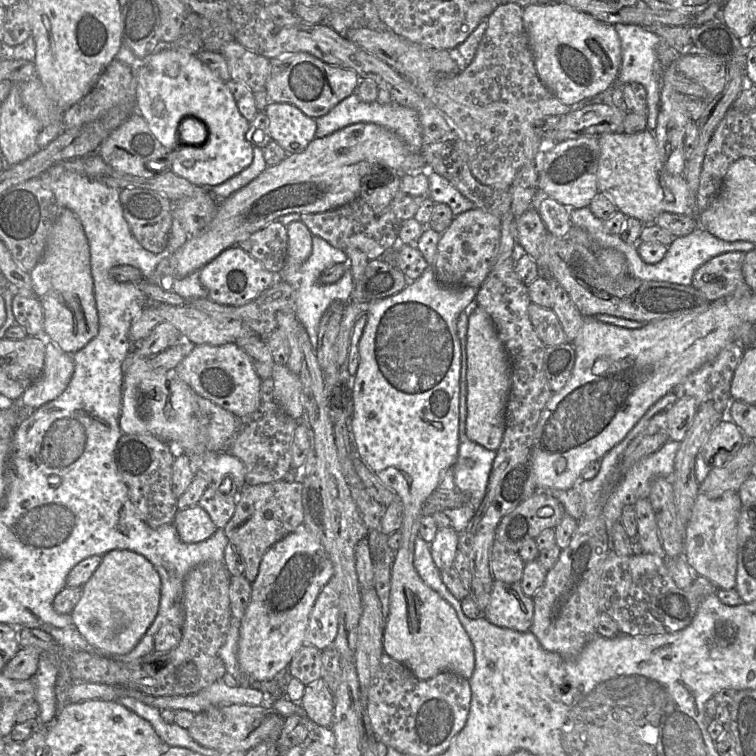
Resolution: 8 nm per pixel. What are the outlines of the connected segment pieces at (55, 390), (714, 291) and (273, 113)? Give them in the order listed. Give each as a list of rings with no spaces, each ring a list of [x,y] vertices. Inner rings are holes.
[[[48,342],[43,374],[20,397],[22,406],[37,409],[59,397],[69,385],[74,369],[72,355],[62,351],[55,343]]]
[[[726,252],[713,257],[695,271],[691,286],[701,291],[710,302],[750,294],[753,291],[742,272],[746,253]]]
[[[270,102],[264,113],[269,120],[271,140],[279,144],[288,155],[304,151],[316,138],[316,120],[294,105]]]

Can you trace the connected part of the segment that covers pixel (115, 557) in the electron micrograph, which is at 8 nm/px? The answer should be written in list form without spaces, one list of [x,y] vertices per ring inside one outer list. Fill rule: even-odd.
[[[116,549],[102,556],[99,567],[82,586],[81,597],[70,613],[72,626],[98,650],[100,655],[118,659],[131,652],[154,621],[160,603],[161,579],[153,564],[130,550]]]

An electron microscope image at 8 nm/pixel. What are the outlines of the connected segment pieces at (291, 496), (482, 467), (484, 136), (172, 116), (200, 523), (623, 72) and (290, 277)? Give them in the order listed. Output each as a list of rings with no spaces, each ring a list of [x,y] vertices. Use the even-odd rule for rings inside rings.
[[[299,478],[258,485],[246,484],[240,491],[233,517],[224,527],[229,542],[236,545],[244,559],[244,576],[253,583],[266,551],[286,535],[304,525],[303,485]]]
[[[459,420],[459,441],[460,444],[458,459],[455,465],[453,466],[456,490],[460,491],[464,495],[468,504],[470,504],[473,508],[478,509],[485,498],[490,473],[497,454],[496,451],[488,450],[483,446],[471,441],[466,436],[465,420]],[[468,459],[474,461],[473,468],[468,468],[466,466],[466,461]]]
[[[516,3],[499,5],[487,18],[487,30],[470,65],[455,76],[439,77],[433,85],[422,86],[422,94],[439,108],[459,130],[467,146],[469,166],[474,177],[494,188],[510,188],[519,170],[539,155],[540,142],[534,123],[547,116],[563,116],[576,110],[557,99],[540,80],[523,23],[523,9]]]
[[[161,46],[138,61],[137,66],[133,68],[133,77],[136,78],[136,112],[146,121],[149,130],[159,143],[170,152],[171,172],[196,186],[213,188],[250,166],[253,161],[254,148],[254,145],[246,139],[250,124],[239,112],[225,82],[201,63],[196,55]],[[184,119],[195,119],[202,124],[198,128],[200,132],[191,140],[195,143],[188,143],[187,146],[179,136],[179,128]],[[185,161],[189,161],[192,167],[185,168],[183,166]]]
[[[198,504],[176,513],[173,524],[185,543],[197,543],[210,538],[217,530],[209,514]]]
[[[631,24],[614,25],[621,41],[621,66],[614,84],[625,85],[636,82],[646,91],[647,129],[653,131],[657,124],[661,95],[661,70],[657,59],[656,48],[661,38],[649,29]]]
[[[313,236],[311,254],[303,265],[296,272],[281,272],[278,274],[277,280],[283,280],[290,284],[295,290],[296,300],[293,313],[308,333],[314,351],[318,346],[319,323],[325,311],[335,300],[340,300],[344,303],[348,303],[350,301],[355,281],[353,279],[352,272],[347,268],[347,265],[348,257],[344,251],[333,247],[320,237]],[[335,264],[345,264],[346,270],[343,276],[335,283],[321,284],[319,279],[322,272]]]

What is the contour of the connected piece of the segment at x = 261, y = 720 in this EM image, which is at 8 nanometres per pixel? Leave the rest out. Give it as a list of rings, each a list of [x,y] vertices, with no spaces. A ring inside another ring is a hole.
[[[270,701],[260,706],[245,704],[211,706],[195,714],[188,732],[200,745],[219,752],[244,751],[266,740],[278,740],[285,718],[276,712]]]

